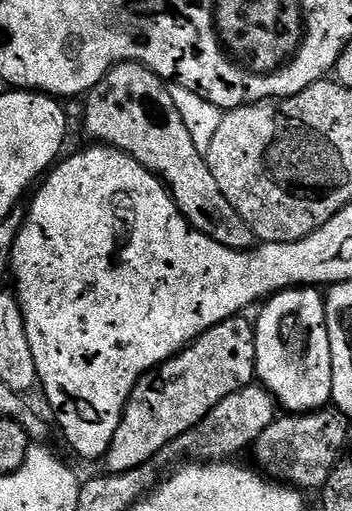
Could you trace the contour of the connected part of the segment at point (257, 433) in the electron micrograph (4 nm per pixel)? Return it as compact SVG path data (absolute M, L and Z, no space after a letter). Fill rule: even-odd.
M244 385L239 391L227 395L227 399L219 399L219 403L211 407L209 414L194 429L188 429L183 435L176 437L167 448L161 450L160 460L180 462L182 459L193 458L208 463L234 458L235 453L241 453L244 449L246 452L252 447L278 416L279 406L264 385Z

